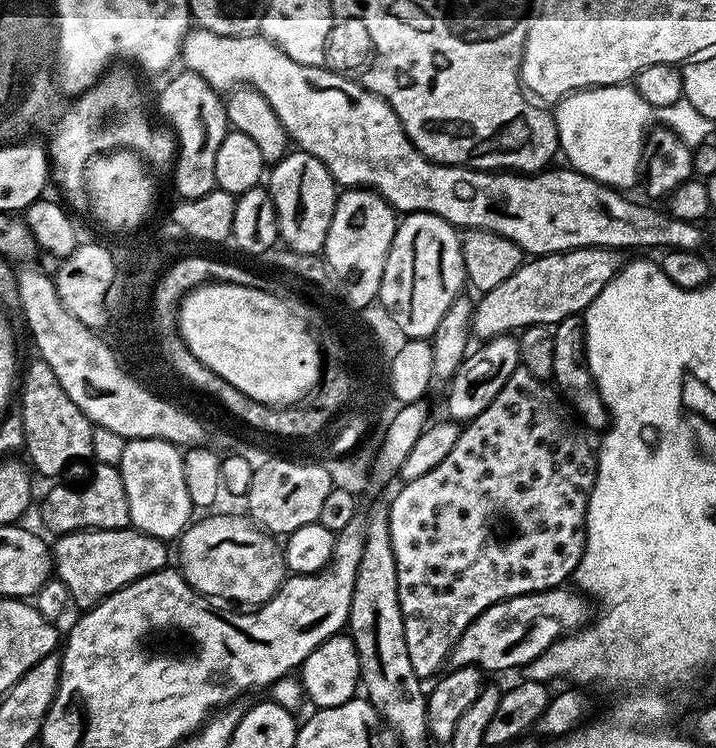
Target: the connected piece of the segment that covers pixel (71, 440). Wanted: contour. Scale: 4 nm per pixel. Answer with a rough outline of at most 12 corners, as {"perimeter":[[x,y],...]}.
{"perimeter":[[42,359],[18,411],[37,473],[93,455],[91,420]]}

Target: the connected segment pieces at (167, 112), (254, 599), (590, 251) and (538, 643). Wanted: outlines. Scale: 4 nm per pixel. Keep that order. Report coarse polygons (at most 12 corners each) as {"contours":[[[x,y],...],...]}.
{"contours":[[[180,70],[160,92],[180,200],[217,191],[221,93]],[[247,515],[180,533],[184,581],[259,606],[286,579],[281,545]],[[614,248],[521,263],[475,301],[483,342],[580,316],[624,267]],[[572,586],[498,602],[466,626],[452,668],[523,669],[589,623]]]}

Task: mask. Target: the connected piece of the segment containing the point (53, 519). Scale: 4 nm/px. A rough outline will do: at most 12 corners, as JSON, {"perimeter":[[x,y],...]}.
{"perimeter":[[119,467],[85,488],[56,484],[40,504],[52,534],[129,527]]}

